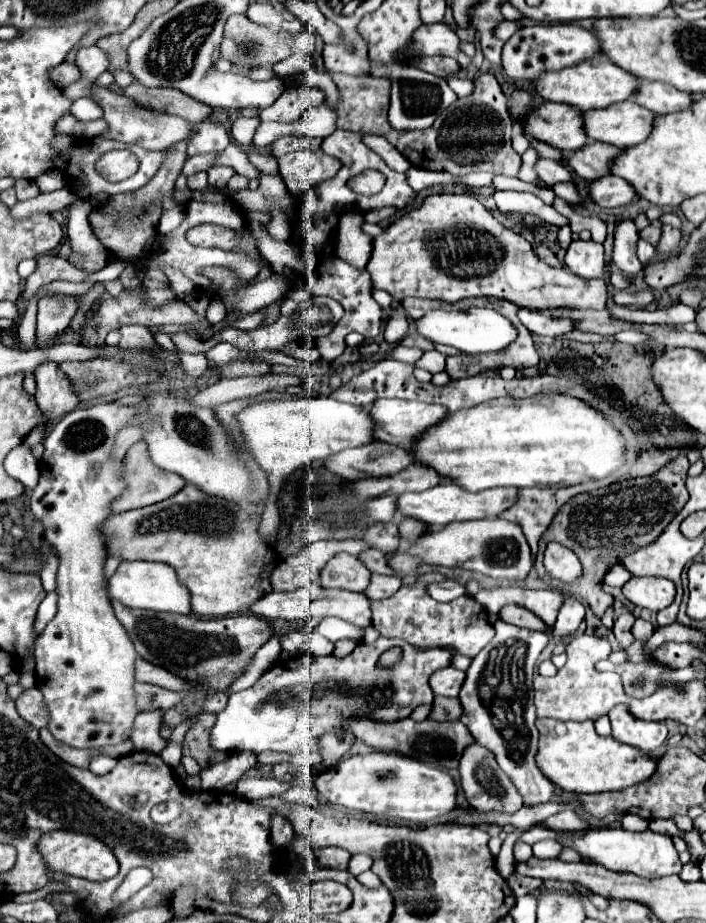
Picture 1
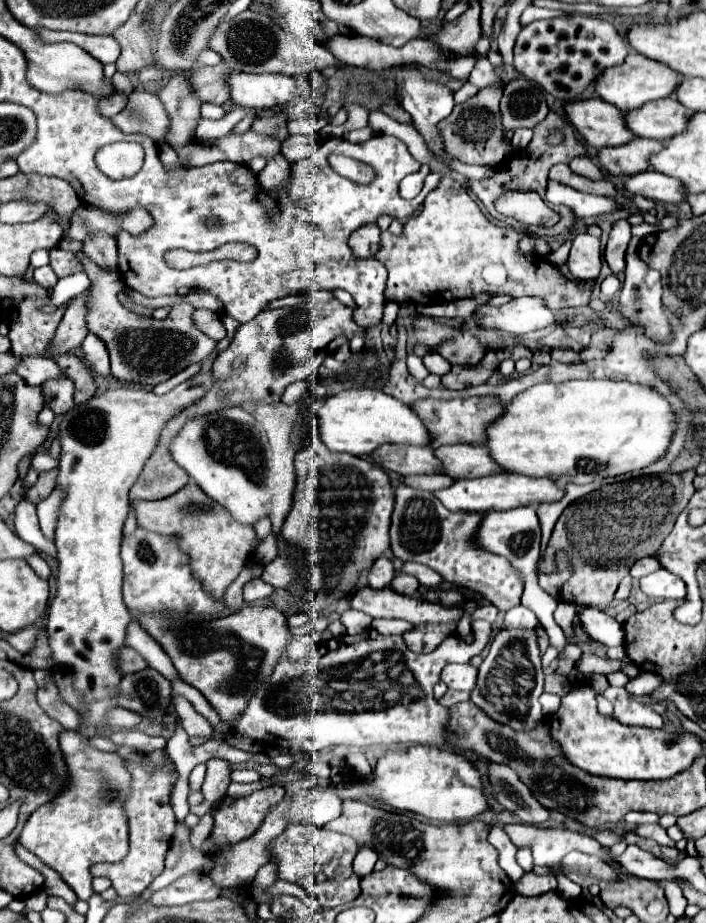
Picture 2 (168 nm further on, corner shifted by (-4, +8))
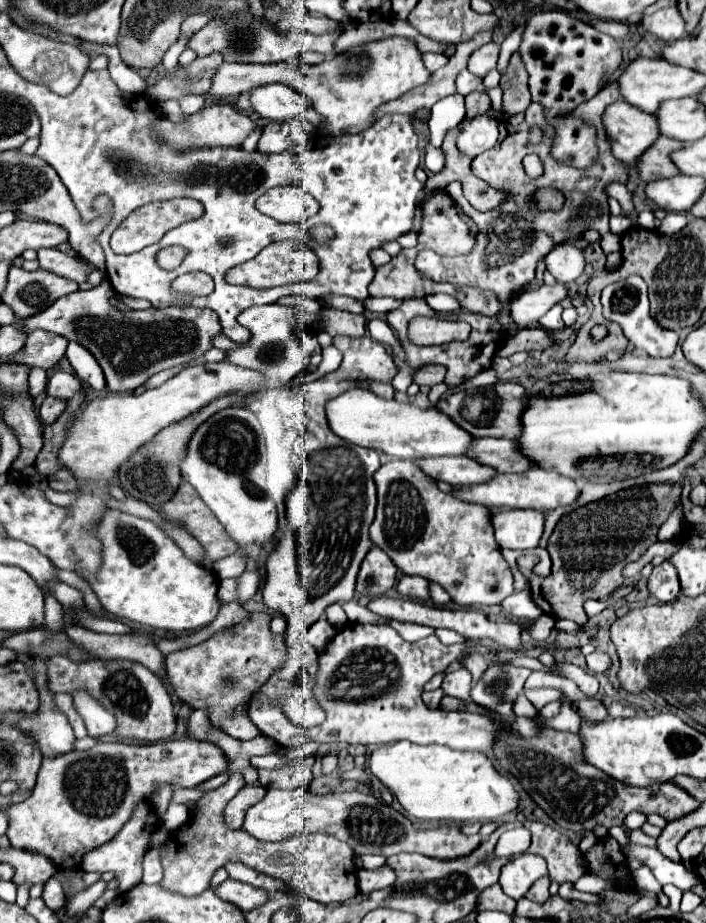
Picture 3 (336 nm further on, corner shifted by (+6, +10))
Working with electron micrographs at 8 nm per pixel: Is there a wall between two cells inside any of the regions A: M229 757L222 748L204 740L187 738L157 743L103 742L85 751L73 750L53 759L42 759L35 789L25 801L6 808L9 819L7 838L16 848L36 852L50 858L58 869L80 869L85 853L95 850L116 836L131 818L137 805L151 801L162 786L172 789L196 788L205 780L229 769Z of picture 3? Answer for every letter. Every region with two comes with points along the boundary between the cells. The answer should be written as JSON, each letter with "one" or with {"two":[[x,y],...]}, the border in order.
{"A":"one"}

